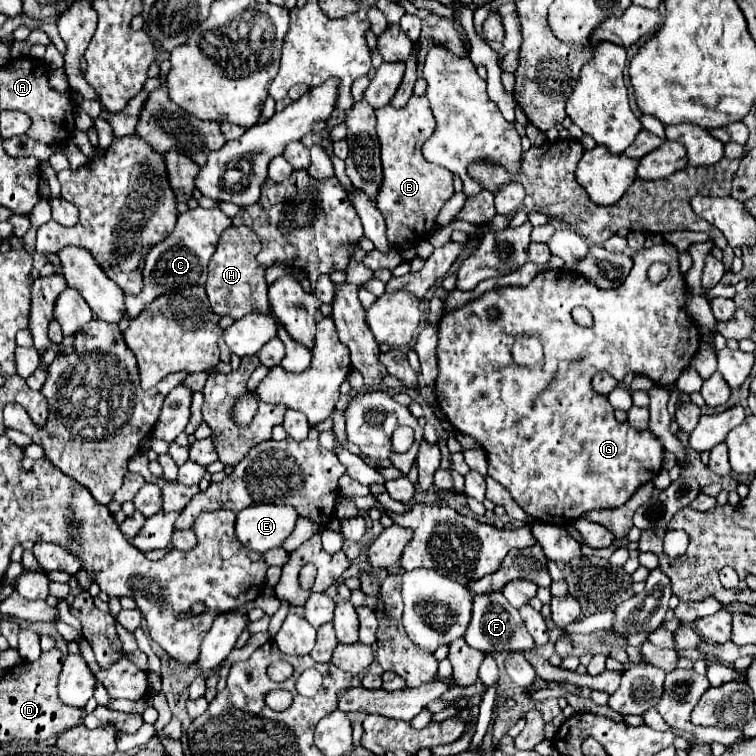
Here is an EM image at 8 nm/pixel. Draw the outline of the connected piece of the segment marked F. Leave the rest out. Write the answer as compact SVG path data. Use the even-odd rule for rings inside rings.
M490 592L490 594L474 594L474 608L472 608L472 620L470 626L464 634L464 640L468 646L476 650L524 650L524 648L534 648L534 640L530 638L526 626L522 624L522 618L516 608L512 608L506 598L500 592Z

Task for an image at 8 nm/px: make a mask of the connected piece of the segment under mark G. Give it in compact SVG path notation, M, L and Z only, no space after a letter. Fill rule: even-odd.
M662 244L662 246L652 246L652 248L646 248L646 250L640 250L634 254L634 268L632 272L628 274L628 278L624 280L624 284L620 288L612 288L612 290L602 290L598 288L596 284L588 282L584 276L580 274L572 274L564 268L560 270L546 270L542 274L538 274L534 278L532 284L524 286L524 288L518 288L518 286L506 286L506 288L496 288L496 290L490 290L486 294L482 294L480 298L476 300L470 300L466 302L462 308L456 308L456 310L450 310L442 316L440 324L438 324L438 346L436 346L436 356L438 356L438 378L436 378L436 386L434 386L434 394L436 394L436 400L438 400L438 406L440 410L444 412L444 416L448 418L448 422L462 434L468 434L472 438L476 438L482 448L486 450L486 456L488 456L488 476L492 476L496 482L500 482L514 498L514 502L528 514L532 516L534 520L540 520L544 524L556 524L556 526L568 526L572 524L574 520L578 520L580 516L584 516L586 512L590 510L604 510L604 508L618 508L622 504L626 504L630 500L630 496L646 482L654 480L660 470L662 470L662 460L664 460L664 446L662 446L662 440L658 440L650 430L636 430L632 428L630 424L620 424L616 422L614 418L614 408L610 402L606 402L606 396L598 394L592 390L592 376L600 370L612 374L616 380L622 380L626 372L636 372L636 374L644 374L648 376L650 380L654 380L658 386L670 386L678 380L680 372L684 368L690 366L690 360L694 356L694 352L698 350L698 342L700 342L700 334L698 334L698 328L694 326L694 322L688 318L688 314L684 312L684 302L686 302L686 282L684 282L684 276L680 274L678 270L678 252L674 246L670 244ZM654 262L664 262L668 264L668 276L658 282L658 284L652 284L648 280L648 268L654 264ZM576 306L586 306L590 312L592 312L592 318L594 318L594 326L592 328L580 328L572 316L570 316L570 310L576 308ZM488 310L496 310L498 316L496 318L490 318L488 316ZM522 336L536 336L542 346L544 346L544 370L538 370L538 368L524 368L524 366L518 366L512 362L512 344L516 340L520 340ZM560 374L560 382L552 382L554 376Z

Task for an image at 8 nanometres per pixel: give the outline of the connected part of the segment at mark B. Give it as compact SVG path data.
M414 94L402 108L378 108L376 118L384 168L384 182L376 206L386 220L390 244L394 248L400 248L404 242L412 242L416 246L428 238L436 226L436 216L442 204L454 194L454 174L422 158L420 146L434 132L434 116L426 96Z

